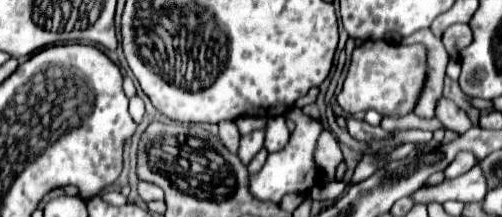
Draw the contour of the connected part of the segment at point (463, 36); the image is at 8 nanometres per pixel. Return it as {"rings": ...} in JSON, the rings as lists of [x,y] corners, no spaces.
{"rings":[[[456,23],[442,33],[442,39],[444,39],[444,45],[446,45],[450,57],[460,59],[460,51],[466,45],[470,45],[470,27],[462,25],[462,23]]]}

